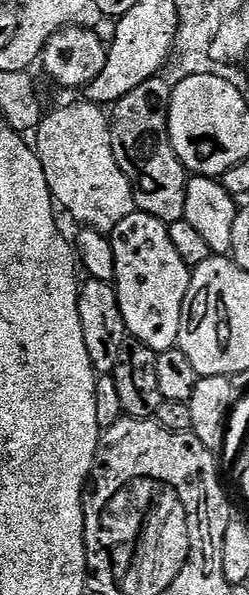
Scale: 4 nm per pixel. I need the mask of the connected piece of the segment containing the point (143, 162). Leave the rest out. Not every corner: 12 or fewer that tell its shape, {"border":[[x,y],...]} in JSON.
{"border":[[148,79],[112,104],[111,145],[138,211],[185,217],[169,140],[173,89]]}

